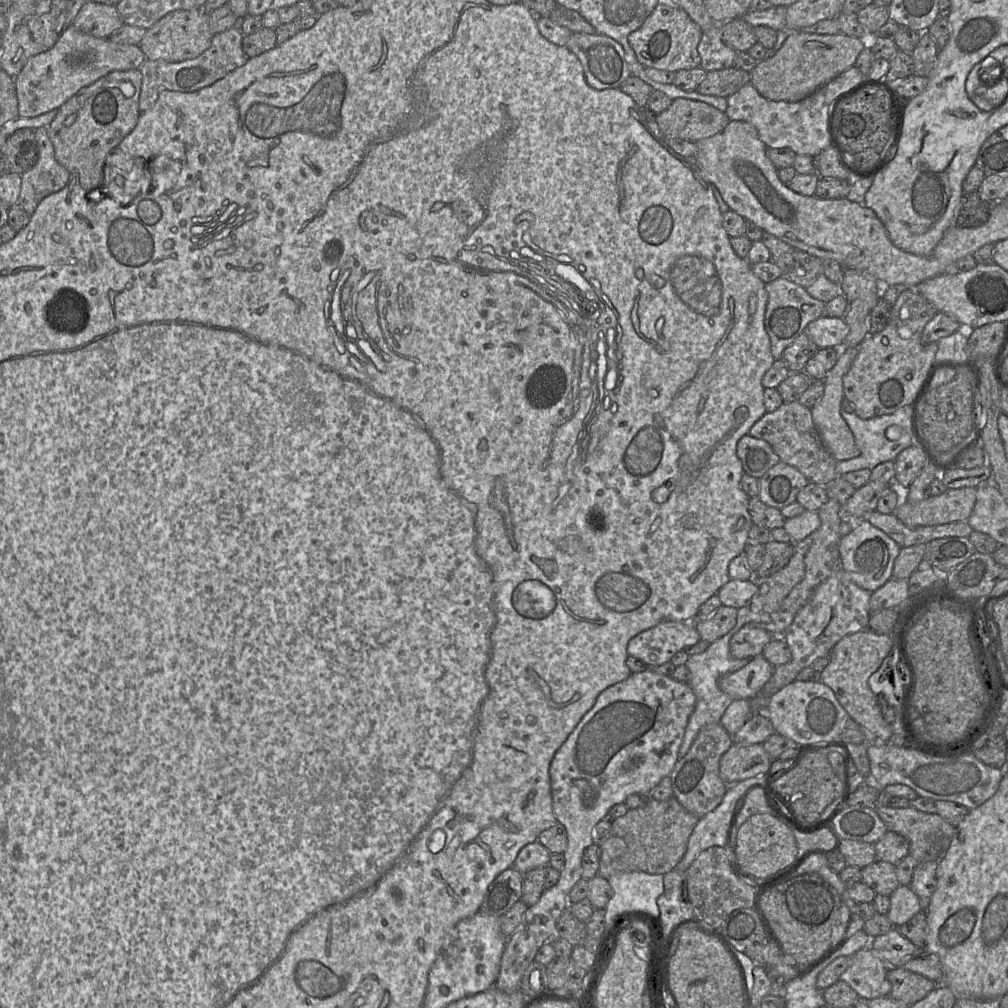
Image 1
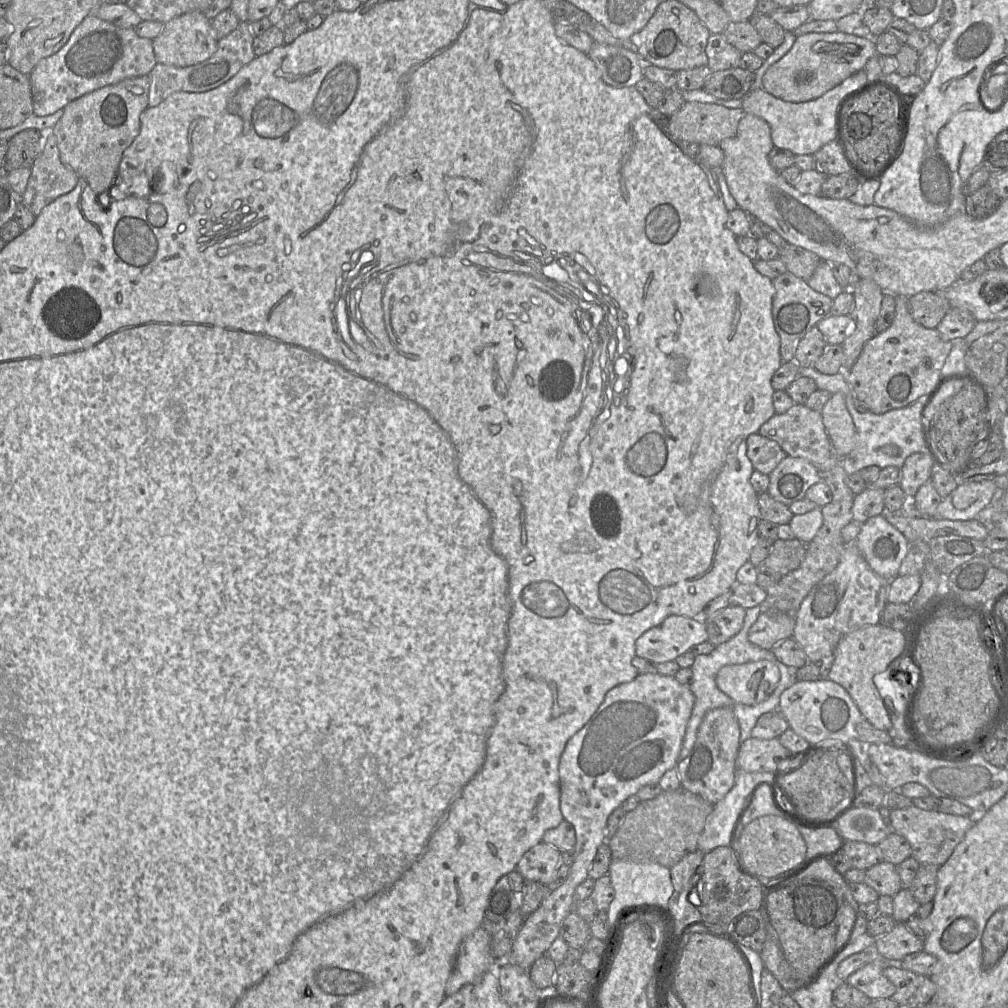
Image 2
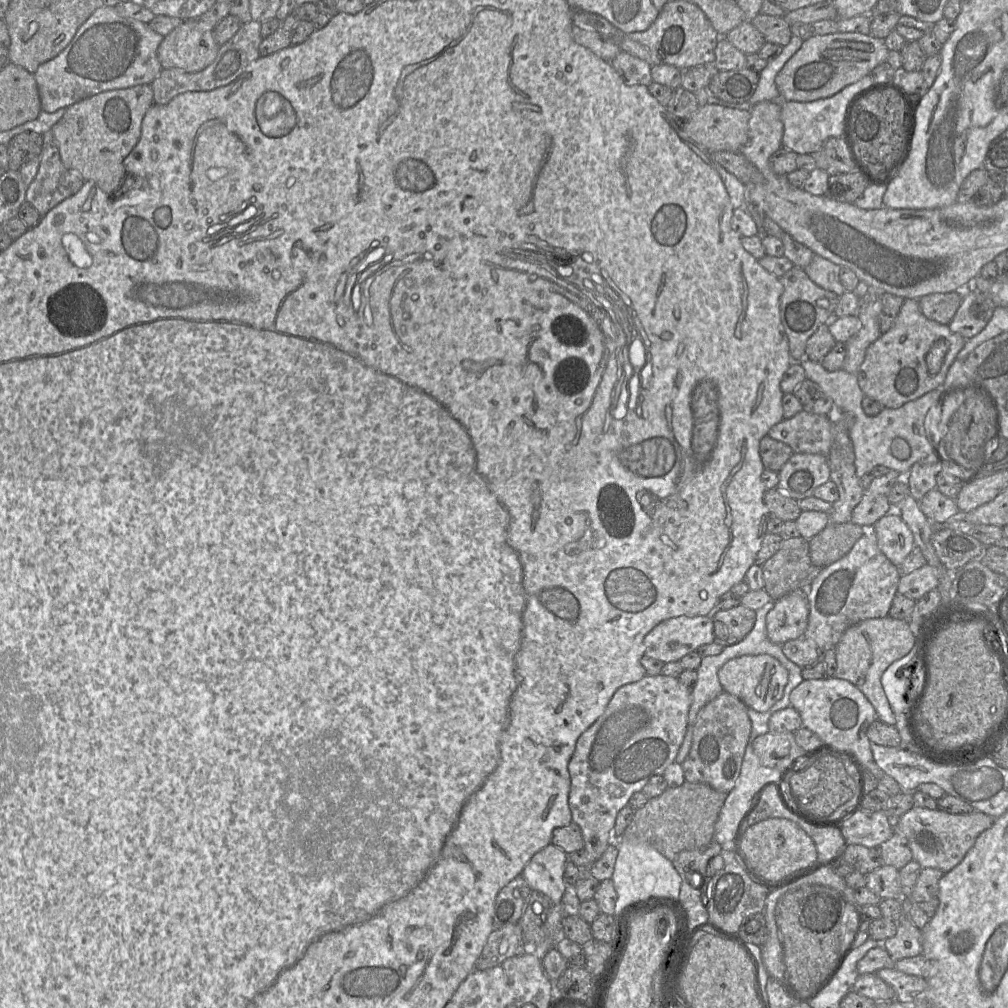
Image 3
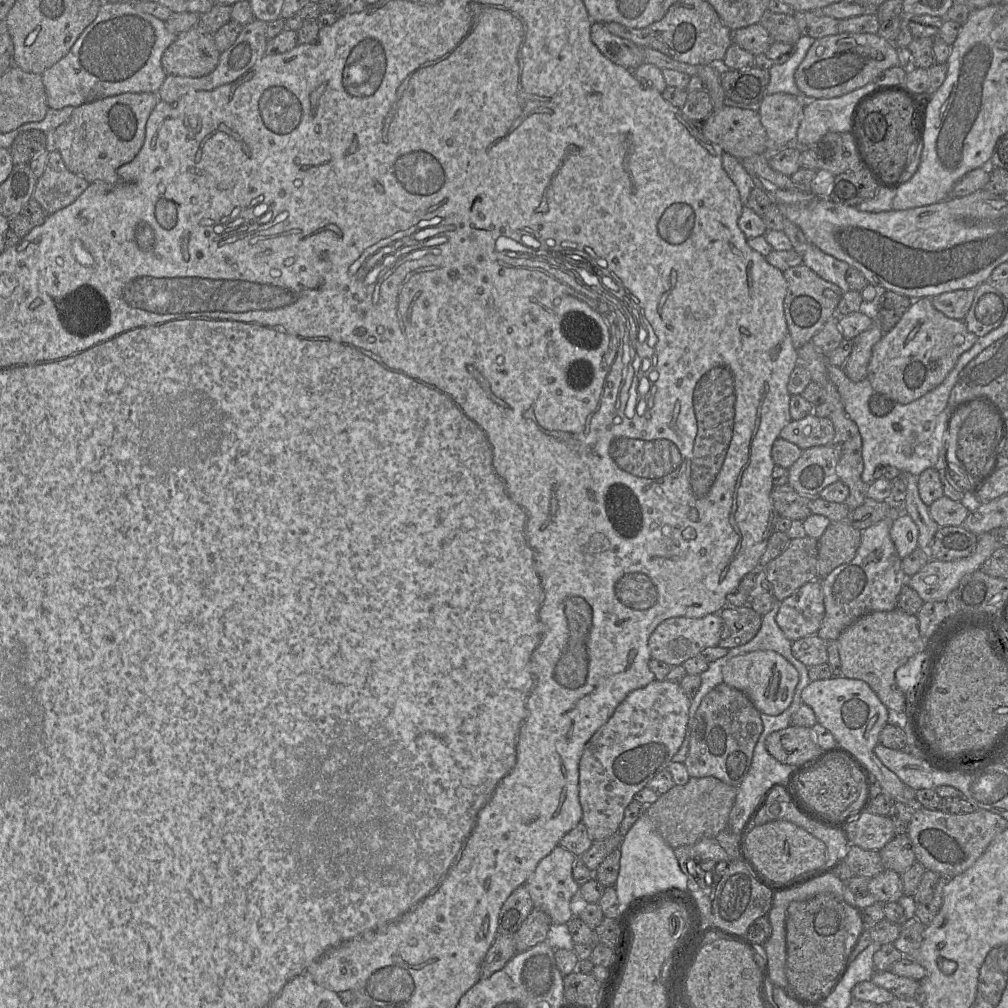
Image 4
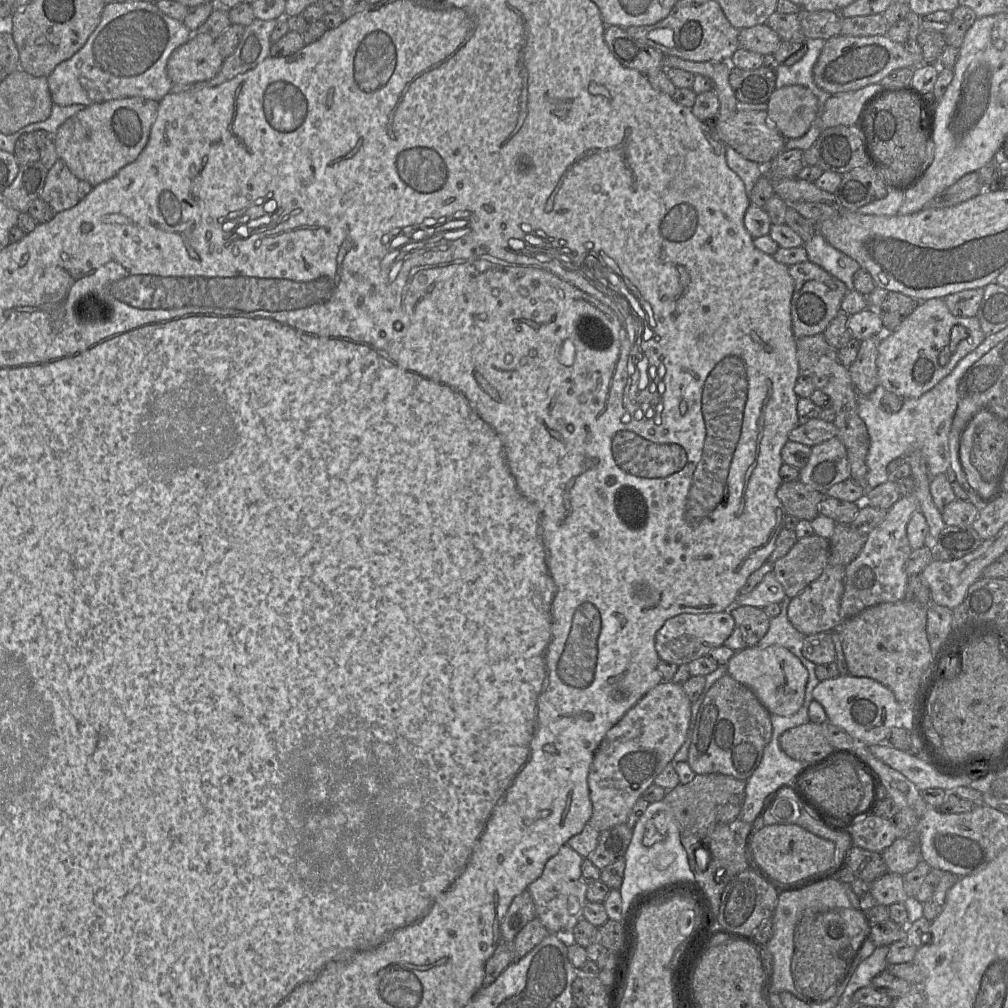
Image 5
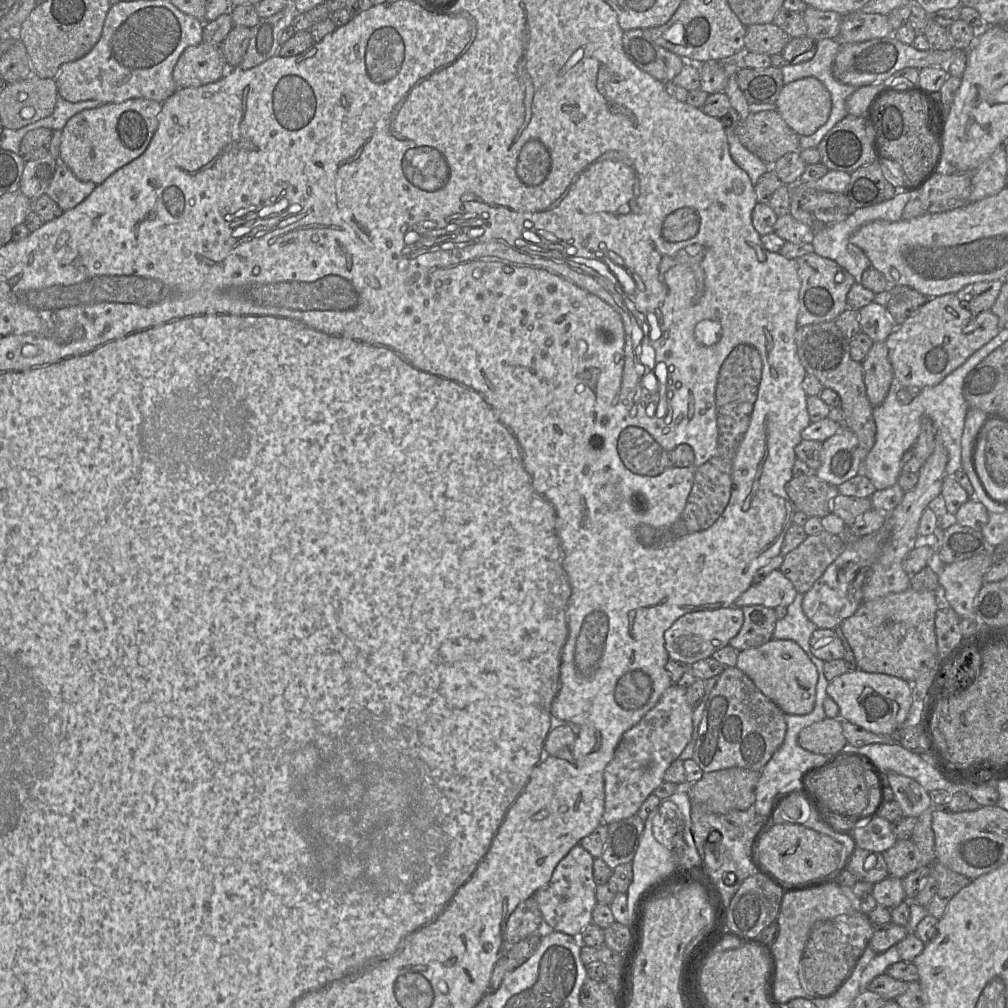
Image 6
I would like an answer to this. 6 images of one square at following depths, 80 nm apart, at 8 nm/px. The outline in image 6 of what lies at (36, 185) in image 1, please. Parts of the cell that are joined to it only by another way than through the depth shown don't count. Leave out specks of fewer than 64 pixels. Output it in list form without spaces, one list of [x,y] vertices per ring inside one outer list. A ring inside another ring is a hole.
[[[58,162],[45,194],[66,211],[83,202],[96,187],[93,182],[79,180],[67,165]]]

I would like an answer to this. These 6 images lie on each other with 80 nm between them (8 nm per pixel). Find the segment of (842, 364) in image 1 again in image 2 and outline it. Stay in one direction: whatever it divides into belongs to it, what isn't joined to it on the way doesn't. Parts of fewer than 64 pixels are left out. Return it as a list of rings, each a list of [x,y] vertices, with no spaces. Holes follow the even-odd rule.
[[[831,394],[820,413],[835,455],[839,458],[847,456],[855,445],[855,426],[845,396]]]

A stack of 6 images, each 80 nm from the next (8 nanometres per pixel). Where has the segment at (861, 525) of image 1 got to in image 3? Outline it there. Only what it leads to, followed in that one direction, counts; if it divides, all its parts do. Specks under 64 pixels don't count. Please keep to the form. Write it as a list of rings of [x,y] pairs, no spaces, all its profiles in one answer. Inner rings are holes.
[[[887,513],[877,520],[873,528],[882,553],[899,566],[914,546],[913,534],[897,513]]]

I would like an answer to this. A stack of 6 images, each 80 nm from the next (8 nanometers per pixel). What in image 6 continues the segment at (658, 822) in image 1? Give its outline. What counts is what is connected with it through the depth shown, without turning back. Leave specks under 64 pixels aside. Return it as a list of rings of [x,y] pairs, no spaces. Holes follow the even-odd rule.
[[[731,767],[704,772],[701,779],[689,785],[691,803],[702,803],[713,813],[727,814],[746,810],[755,802],[761,771]]]

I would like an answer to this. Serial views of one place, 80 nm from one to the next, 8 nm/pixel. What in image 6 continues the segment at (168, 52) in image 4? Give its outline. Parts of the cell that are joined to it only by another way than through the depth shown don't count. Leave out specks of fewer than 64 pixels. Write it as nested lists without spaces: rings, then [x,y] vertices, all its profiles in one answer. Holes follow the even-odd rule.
[[[201,42],[184,50],[173,69],[172,78],[178,89],[197,88],[220,80],[227,70],[218,46]]]

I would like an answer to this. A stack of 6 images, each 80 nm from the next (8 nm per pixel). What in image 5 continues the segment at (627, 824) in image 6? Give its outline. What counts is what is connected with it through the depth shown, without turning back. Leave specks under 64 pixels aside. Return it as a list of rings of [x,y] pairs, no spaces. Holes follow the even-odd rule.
[[[626,823],[600,832],[597,847],[586,859],[602,870],[617,858],[624,858],[632,835],[633,828],[628,827]]]

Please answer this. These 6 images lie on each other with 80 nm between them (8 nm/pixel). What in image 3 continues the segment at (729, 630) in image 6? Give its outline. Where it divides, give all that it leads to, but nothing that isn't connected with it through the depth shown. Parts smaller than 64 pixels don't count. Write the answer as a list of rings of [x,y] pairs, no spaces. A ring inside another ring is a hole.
[[[677,616],[656,625],[645,637],[645,654],[663,663],[679,661],[683,656],[694,652],[699,646],[714,642],[713,619],[707,616]]]

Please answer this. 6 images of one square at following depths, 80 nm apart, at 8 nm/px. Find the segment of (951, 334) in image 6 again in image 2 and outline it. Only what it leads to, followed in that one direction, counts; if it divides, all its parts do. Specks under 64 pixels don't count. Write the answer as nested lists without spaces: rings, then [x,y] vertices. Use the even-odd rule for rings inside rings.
[[[895,295],[894,298],[896,313],[892,324],[866,342],[847,372],[855,397],[875,414],[902,408],[939,387],[944,379],[941,369],[952,347],[952,342],[942,340],[935,328],[926,328],[913,320],[907,296]]]

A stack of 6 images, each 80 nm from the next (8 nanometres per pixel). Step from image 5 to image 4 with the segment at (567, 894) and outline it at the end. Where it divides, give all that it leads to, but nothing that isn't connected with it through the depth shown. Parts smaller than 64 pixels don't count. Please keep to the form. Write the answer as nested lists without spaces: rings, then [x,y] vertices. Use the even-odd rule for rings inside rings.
[[[556,846],[538,863],[525,884],[531,895],[534,908],[544,911],[550,917],[552,924],[566,924],[573,917],[570,904],[580,889],[580,885],[574,880],[572,873],[576,859],[579,859],[579,856],[577,857],[561,846]]]

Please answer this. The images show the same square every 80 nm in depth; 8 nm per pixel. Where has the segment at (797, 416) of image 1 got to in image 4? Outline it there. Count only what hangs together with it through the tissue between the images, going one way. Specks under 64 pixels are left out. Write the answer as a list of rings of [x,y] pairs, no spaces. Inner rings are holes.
[[[809,414],[789,422],[781,430],[779,437],[805,450],[813,446],[832,444],[835,431],[829,418]]]

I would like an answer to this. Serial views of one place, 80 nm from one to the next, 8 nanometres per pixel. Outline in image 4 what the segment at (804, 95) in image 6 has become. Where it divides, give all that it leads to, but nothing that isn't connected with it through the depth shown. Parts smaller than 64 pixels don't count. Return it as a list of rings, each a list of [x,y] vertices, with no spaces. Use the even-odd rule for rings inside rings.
[[[785,93],[763,98],[758,112],[767,133],[766,158],[796,141],[804,107],[813,100],[816,99]]]

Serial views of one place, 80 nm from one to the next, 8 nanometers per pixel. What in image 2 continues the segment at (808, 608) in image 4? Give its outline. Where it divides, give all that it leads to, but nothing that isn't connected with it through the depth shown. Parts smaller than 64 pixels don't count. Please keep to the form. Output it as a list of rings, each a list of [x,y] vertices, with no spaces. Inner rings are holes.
[[[761,613],[748,631],[748,640],[760,648],[771,650],[779,642],[791,638],[794,627],[795,615]]]

